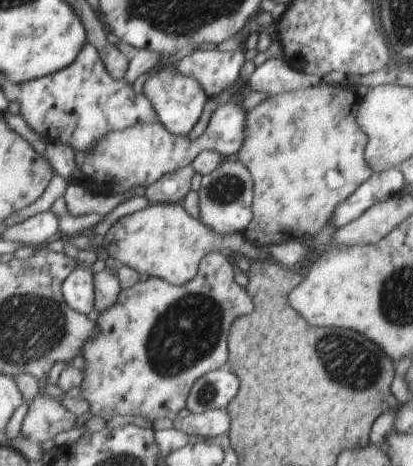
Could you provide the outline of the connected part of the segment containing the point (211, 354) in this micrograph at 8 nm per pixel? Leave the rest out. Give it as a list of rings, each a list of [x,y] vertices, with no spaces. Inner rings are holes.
[[[212,251],[212,253],[208,253],[208,255],[200,261],[200,267],[198,267],[198,273],[196,273],[194,279],[190,279],[190,281],[184,285],[170,285],[170,283],[166,283],[164,279],[149,277],[146,281],[139,281],[134,286],[120,291],[116,305],[112,305],[108,311],[103,311],[99,315],[99,318],[94,321],[94,323],[98,323],[100,335],[96,335],[94,339],[86,341],[84,351],[82,351],[82,357],[85,363],[82,368],[82,371],[84,371],[84,379],[82,379],[81,397],[88,403],[89,411],[92,415],[98,415],[105,421],[119,415],[137,415],[146,418],[148,422],[164,418],[170,420],[175,419],[178,412],[186,407],[189,391],[194,383],[196,383],[196,380],[205,373],[218,369],[220,365],[224,365],[224,363],[228,361],[228,345],[226,345],[226,339],[228,339],[228,334],[234,321],[236,321],[240,315],[250,315],[254,309],[254,303],[252,303],[252,299],[250,299],[246,288],[242,288],[234,280],[234,269],[232,269],[232,265],[233,264],[228,261],[228,253]]]

